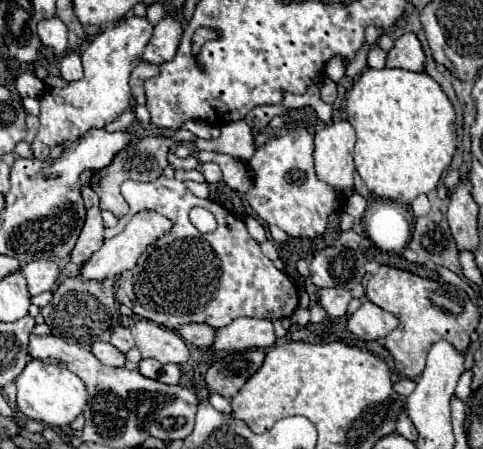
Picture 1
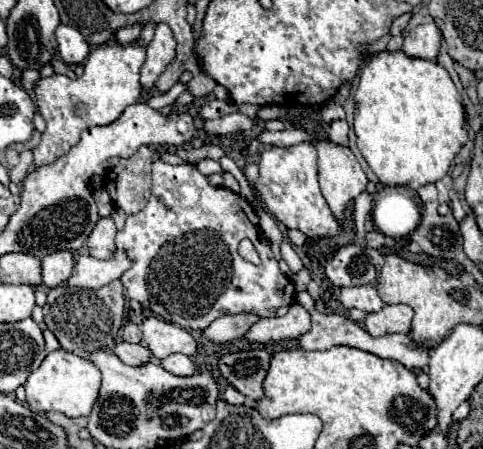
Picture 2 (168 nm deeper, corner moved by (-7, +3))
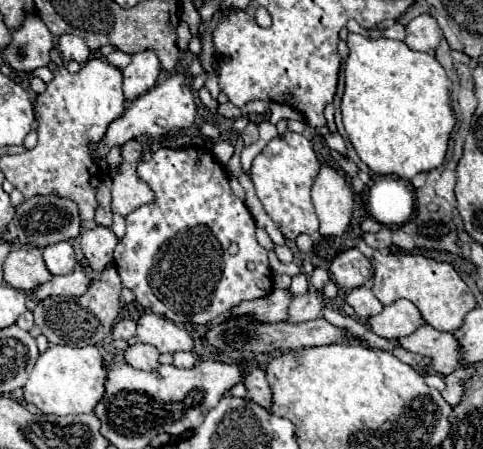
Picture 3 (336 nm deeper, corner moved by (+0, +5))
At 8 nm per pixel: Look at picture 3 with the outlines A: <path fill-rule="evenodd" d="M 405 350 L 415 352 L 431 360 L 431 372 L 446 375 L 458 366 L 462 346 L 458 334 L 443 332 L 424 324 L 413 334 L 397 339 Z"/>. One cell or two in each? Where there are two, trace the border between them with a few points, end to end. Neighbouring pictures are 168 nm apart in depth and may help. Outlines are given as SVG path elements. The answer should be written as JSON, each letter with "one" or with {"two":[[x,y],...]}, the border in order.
{"A":"one"}

